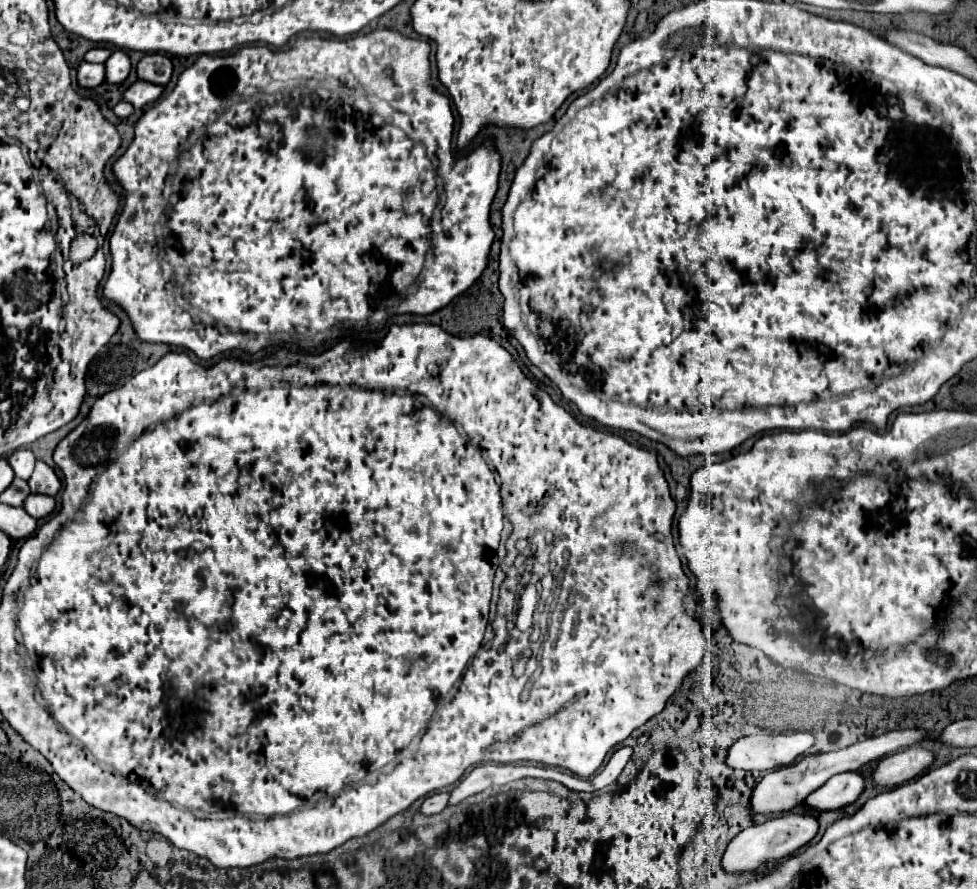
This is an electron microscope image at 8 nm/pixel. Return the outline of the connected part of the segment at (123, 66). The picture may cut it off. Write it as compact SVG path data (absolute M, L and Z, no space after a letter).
M114 50L104 66L106 66L106 82L112 84L124 82L132 70L132 62L124 50Z

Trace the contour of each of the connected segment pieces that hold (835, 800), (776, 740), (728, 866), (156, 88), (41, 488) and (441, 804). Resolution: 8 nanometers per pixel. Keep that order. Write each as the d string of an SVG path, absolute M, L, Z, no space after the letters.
M844 772L832 776L824 786L814 790L806 798L806 804L816 810L836 810L856 802L862 792L864 792L862 772Z
M810 732L744 736L728 750L726 764L738 770L774 770L808 754L814 742Z
M782 814L776 818L770 818L762 824L754 824L746 830L742 830L738 836L734 836L726 848L726 854L722 858L722 866L728 872L746 872L758 868L762 862L774 862L784 856L790 856L792 852L800 850L804 844L808 844L818 832L818 820L812 814Z
M138 80L138 82L134 82L134 84L124 92L124 100L130 102L134 108L144 108L146 104L156 102L162 92L164 92L164 86Z
M36 462L36 470L34 470L32 478L28 480L28 484L34 494L48 494L48 496L56 496L58 490L62 488L60 478L44 462Z
M438 792L438 794L432 794L432 796L428 796L426 800L424 800L424 804L422 804L422 814L438 814L438 812L442 812L446 806L448 806L448 792Z

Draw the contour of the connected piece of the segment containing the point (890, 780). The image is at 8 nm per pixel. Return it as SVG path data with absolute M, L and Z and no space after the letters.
M906 748L902 752L896 752L892 756L884 756L874 772L872 780L880 786L898 786L906 780L916 778L920 772L924 772L928 766L932 766L936 754L924 748Z

